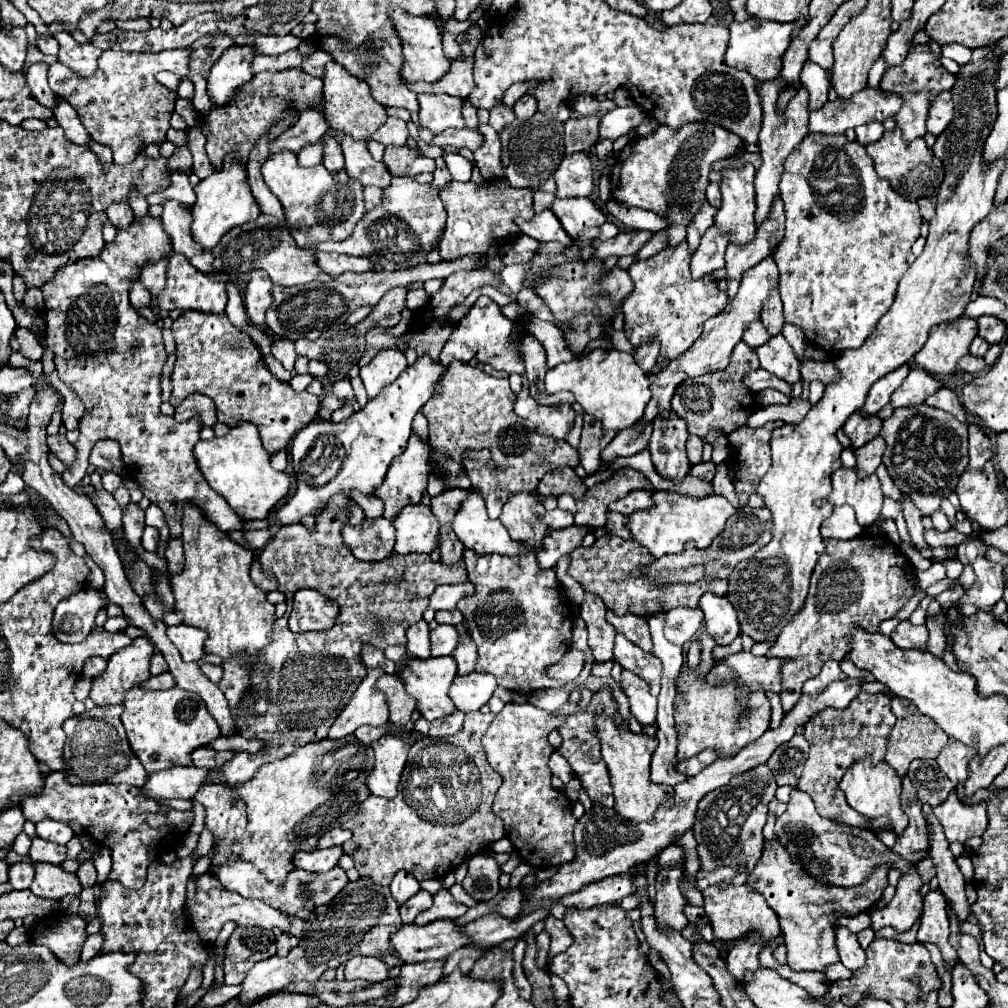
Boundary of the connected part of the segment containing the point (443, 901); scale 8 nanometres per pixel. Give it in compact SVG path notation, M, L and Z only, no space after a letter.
M444 888L444 890L440 890L440 892L434 896L432 908L426 910L426 912L420 912L420 914L416 916L416 920L414 920L414 924L426 926L426 924L430 924L430 922L434 922L434 920L440 920L440 918L460 918L460 916L466 914L466 910L468 910L468 908L466 908L464 904L456 902L456 900L452 898L452 894Z

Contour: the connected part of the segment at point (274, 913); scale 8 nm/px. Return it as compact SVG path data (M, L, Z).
M204 874L198 878L198 890L196 890L196 898L194 900L186 900L186 916L190 918L190 922L194 924L194 928L198 930L200 938L210 946L214 944L214 938L218 936L218 932L222 930L222 926L232 920L238 926L260 926L266 930L272 928L282 928L282 930L290 930L290 920L288 914L282 914L280 910L256 900L256 898L242 898L236 892L226 892L224 886L218 882L218 878L214 878L212 874Z

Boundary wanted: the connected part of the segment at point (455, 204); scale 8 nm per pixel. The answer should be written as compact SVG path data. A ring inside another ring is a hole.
M504 178L490 180L480 186L474 182L450 182L448 186L440 188L438 196L448 212L446 230L438 244L442 260L454 260L466 254L486 254L490 246L502 246L520 236L520 230L514 222L518 216L526 220L534 216L532 210L534 192L514 188Z

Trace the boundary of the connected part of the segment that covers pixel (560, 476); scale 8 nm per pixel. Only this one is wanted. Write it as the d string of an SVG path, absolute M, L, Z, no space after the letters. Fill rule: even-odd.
M564 466L560 470L549 472L542 478L542 482L538 484L538 492L544 496L562 496L562 494L570 494L574 500L584 498L586 494L586 486L580 480L580 476L574 472L574 468Z

